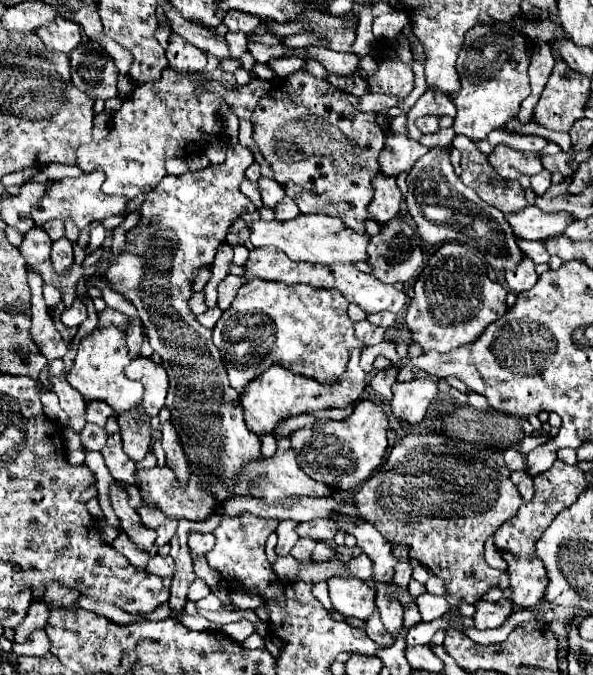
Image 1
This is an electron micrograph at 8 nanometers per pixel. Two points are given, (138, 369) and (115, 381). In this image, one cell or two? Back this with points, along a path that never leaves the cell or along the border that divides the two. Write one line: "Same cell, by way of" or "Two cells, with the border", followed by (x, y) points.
Two cells, with the border (131, 360), (130, 364), (124, 369), (125, 376), (128, 379), (131, 379), (132, 381), (137, 381), (139, 382), (139, 384), (143, 385), (142, 402)

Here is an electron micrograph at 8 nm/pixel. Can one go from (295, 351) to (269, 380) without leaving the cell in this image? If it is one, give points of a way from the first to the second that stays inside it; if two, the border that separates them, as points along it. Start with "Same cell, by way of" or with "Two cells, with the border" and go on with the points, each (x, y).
Two cells, with the border (240, 394), (244, 392), (246, 385), (252, 379), (262, 375), (272, 365), (282, 365), (282, 367), (289, 369), (292, 373), (317, 378), (321, 382)

